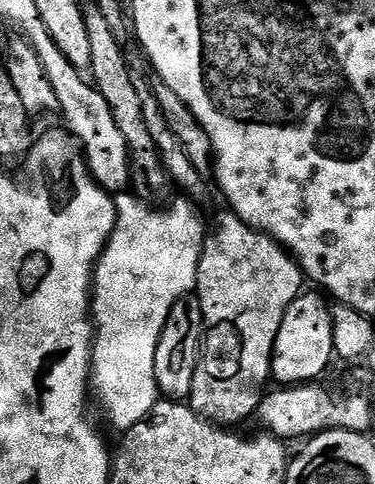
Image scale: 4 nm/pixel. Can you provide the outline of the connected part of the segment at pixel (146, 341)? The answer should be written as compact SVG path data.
M125 191L114 197L114 206L118 208L118 222L110 242L106 244L106 250L98 264L94 266L94 280L92 282L92 320L94 323L94 360L92 362L92 393L98 396L98 405L106 412L106 417L115 425L119 431L130 429L136 423L143 421L152 411L152 407L158 400L160 394L154 368L156 367L156 347L159 346L160 335L163 334L168 315L172 307L181 297L189 297L198 288L198 264L202 258L202 247L204 244L204 232L202 233L202 217L199 206L195 205L185 195L175 196L165 207L155 207L153 204L139 201L133 192Z

